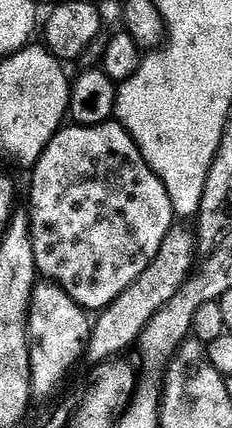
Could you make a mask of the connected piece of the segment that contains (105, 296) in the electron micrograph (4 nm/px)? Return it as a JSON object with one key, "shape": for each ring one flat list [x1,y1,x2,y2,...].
{"shape":[[117,121,98,127,63,126,33,164,32,171,28,218,39,276,47,284,61,287,87,312,105,311,148,269,160,253,165,235,175,225,168,189,164,189,134,139]]}

